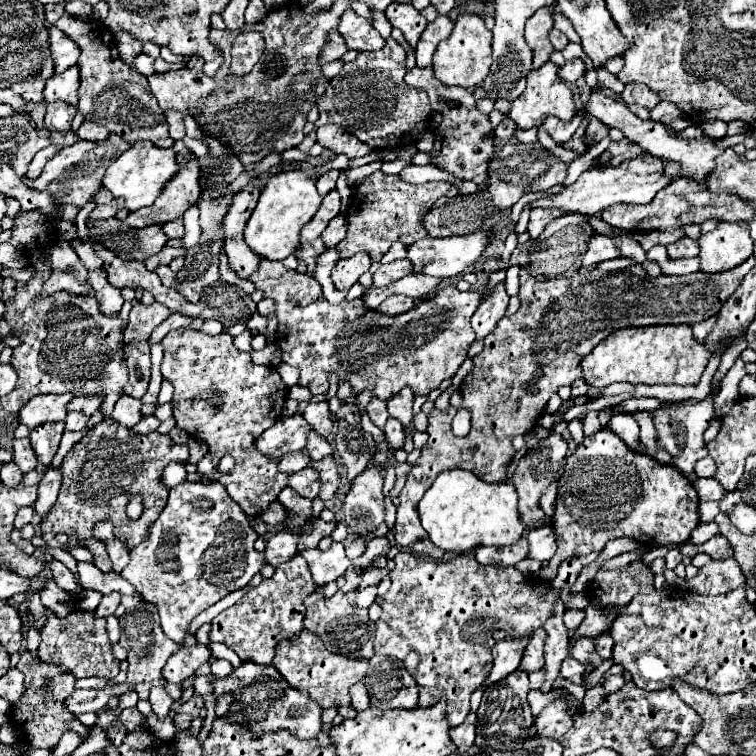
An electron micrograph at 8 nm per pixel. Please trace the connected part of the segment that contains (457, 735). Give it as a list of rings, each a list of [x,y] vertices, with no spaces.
[[[469,713],[461,725],[449,731],[449,735],[451,735],[451,741],[457,745],[457,751],[455,751],[457,755],[469,751],[475,739],[475,713]]]

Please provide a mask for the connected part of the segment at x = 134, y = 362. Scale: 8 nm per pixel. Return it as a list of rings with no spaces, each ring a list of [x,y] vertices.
[[[161,303],[153,305],[135,305],[129,313],[129,323],[125,329],[125,355],[127,355],[127,367],[129,367],[129,383],[125,387],[125,393],[131,397],[143,397],[149,385],[149,371],[151,371],[151,355],[147,339],[159,323],[163,323],[171,311],[163,307]]]

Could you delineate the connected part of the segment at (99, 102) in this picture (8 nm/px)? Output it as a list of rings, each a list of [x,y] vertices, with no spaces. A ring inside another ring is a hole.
[[[63,13],[55,27],[71,37],[81,49],[77,63],[81,73],[77,111],[83,113],[87,121],[107,127],[109,133],[123,137],[127,143],[151,141],[157,147],[173,147],[165,115],[159,111],[151,91],[147,91],[147,79],[133,67],[127,67],[125,61],[121,61],[111,33],[103,29],[97,19],[79,19],[69,13]]]

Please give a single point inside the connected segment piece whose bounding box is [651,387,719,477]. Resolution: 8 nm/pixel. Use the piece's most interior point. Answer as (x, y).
(680, 426)

